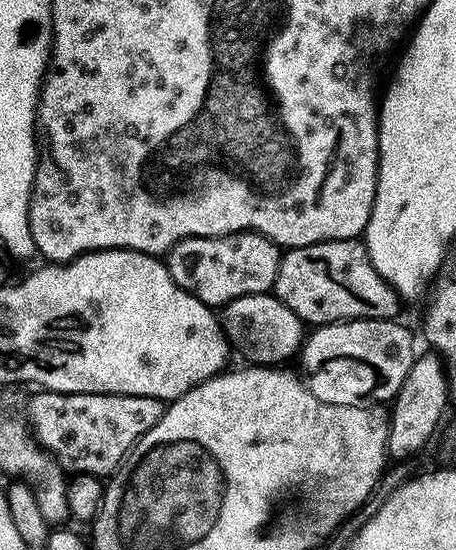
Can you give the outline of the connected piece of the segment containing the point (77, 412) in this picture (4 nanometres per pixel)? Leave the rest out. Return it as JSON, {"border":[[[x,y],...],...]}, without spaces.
{"border":[[[41,390],[29,402],[27,421],[34,438],[58,459],[66,471],[81,476],[102,474],[108,476],[125,458],[126,452],[165,415],[166,403],[159,398],[131,396],[130,394],[60,394]]]}

